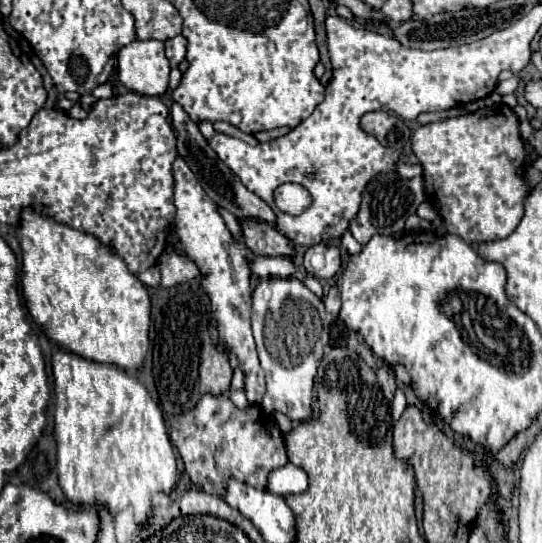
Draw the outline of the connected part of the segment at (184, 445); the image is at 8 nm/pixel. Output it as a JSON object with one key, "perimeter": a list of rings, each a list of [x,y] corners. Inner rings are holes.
{"perimeter":[[[226,394],[202,396],[194,410],[176,416],[172,422],[172,442],[184,460],[192,484],[216,496],[224,496],[230,478],[266,490],[268,474],[288,462],[284,436],[274,418],[258,408],[238,410]]]}

